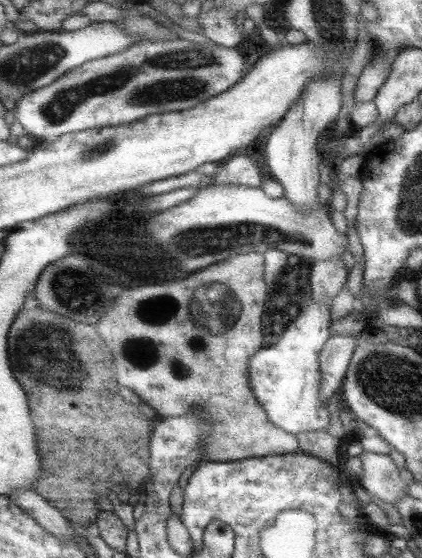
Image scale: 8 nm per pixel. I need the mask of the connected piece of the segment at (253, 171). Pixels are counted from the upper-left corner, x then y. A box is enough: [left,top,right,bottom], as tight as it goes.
[208,156,262,188]

